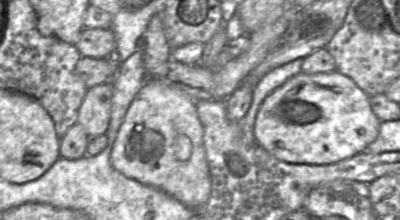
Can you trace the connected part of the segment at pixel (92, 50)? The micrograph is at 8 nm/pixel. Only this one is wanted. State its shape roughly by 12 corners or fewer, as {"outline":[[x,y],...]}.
{"outline":[[84,28],[75,47],[81,57],[112,56],[111,29]]}

